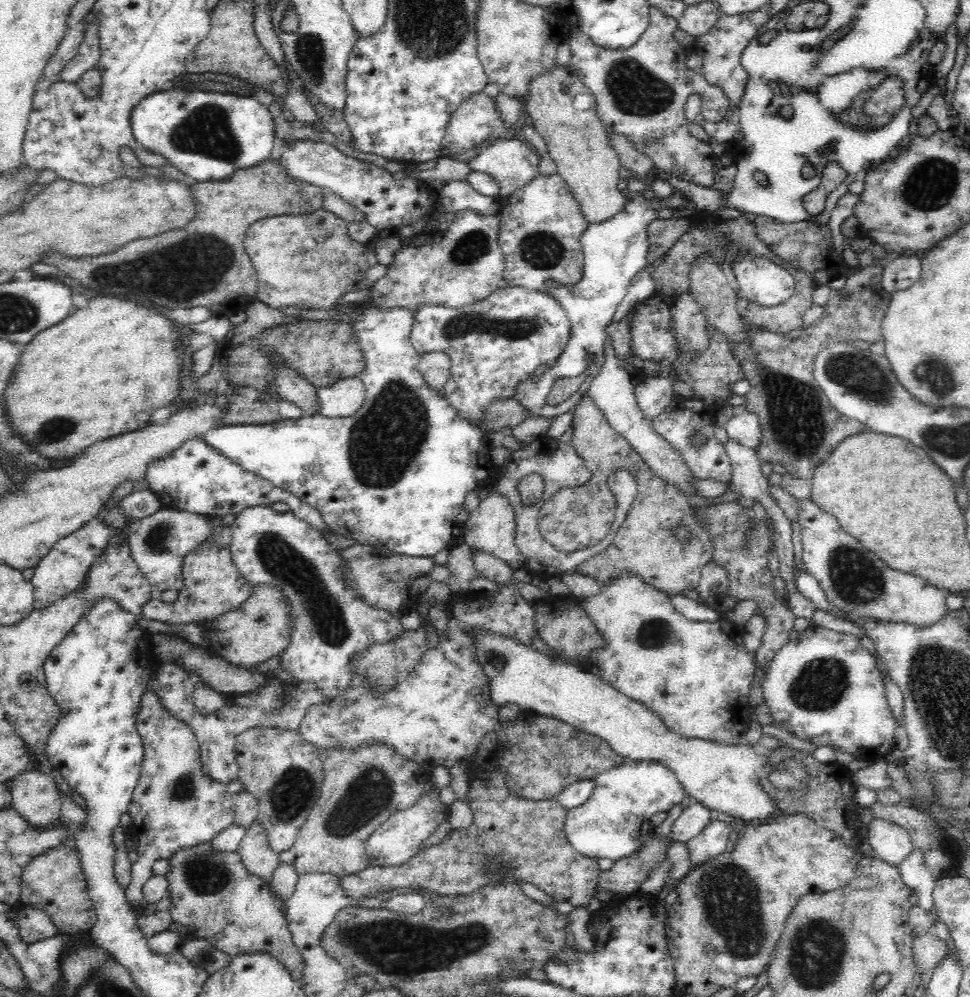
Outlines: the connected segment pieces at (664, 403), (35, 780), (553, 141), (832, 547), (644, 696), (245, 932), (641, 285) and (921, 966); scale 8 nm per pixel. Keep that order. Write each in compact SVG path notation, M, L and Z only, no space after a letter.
M666 373L658 376L643 374L642 382L636 384L632 393L638 408L648 420L658 416L672 404L675 394L672 382L672 378Z
M26 770L9 781L10 803L35 828L48 828L58 822L60 793L54 779L42 771Z
M553 68L532 78L524 101L524 111L536 132L544 139L550 159L558 168L557 176L564 180L577 200L581 216L588 224L606 222L620 214L628 196L618 190L622 166L616 151L608 143L608 132L596 115L596 101L590 89L576 76L562 68Z
M811 498L799 501L799 521L802 528L802 562L807 571L819 582L825 598L833 610L833 616L843 618L844 614L867 616L881 622L906 622L916 626L930 626L938 622L948 611L945 605L949 590L936 588L922 578L902 574L898 570L888 568L876 554L864 548L856 538L844 534L836 518L822 510Z
M624 574L603 584L598 594L580 598L589 620L603 634L604 646L588 660L599 668L597 677L621 694L648 707L666 726L686 739L698 738L724 745L739 745L751 724L750 686L756 677L756 654L748 652L745 627L728 621L693 621L674 609L667 593L650 586L638 575Z
M210 843L188 847L178 851L169 858L169 871L165 876L169 882L169 896L171 897L172 922L188 928L191 937L206 939L214 948L229 954L266 952L281 962L291 975L300 981L303 977L305 960L291 938L288 921L279 908L278 902L269 889L269 883L260 877L248 872L237 852L218 852L212 849Z
M651 270L640 271L632 279L623 301L619 304L617 312L614 314L613 321L618 322L628 318L636 310L638 304L651 297L654 292Z
M934 929L928 934L913 935L913 962L918 968L918 972L932 971L934 966L939 965L940 960L946 956L948 947L946 942L937 938Z

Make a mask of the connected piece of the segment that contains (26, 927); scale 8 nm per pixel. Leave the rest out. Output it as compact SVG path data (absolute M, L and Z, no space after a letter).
M25 905L17 912L19 936L28 944L49 941L54 935L60 934L58 928L45 910L34 909Z

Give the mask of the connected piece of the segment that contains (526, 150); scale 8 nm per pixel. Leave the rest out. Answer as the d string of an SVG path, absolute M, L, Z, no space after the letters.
M521 136L495 140L488 146L482 147L479 153L468 161L471 171L492 175L495 182L499 184L499 194L497 196L499 201L508 200L512 193L522 190L524 186L528 186L529 182L534 182L536 178L540 178L538 162L540 162L540 155L532 152L530 146Z

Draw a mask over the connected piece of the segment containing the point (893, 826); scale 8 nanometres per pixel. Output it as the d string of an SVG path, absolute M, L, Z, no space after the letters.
M874 819L867 827L867 834L876 856L895 867L914 850L911 835L896 823Z

